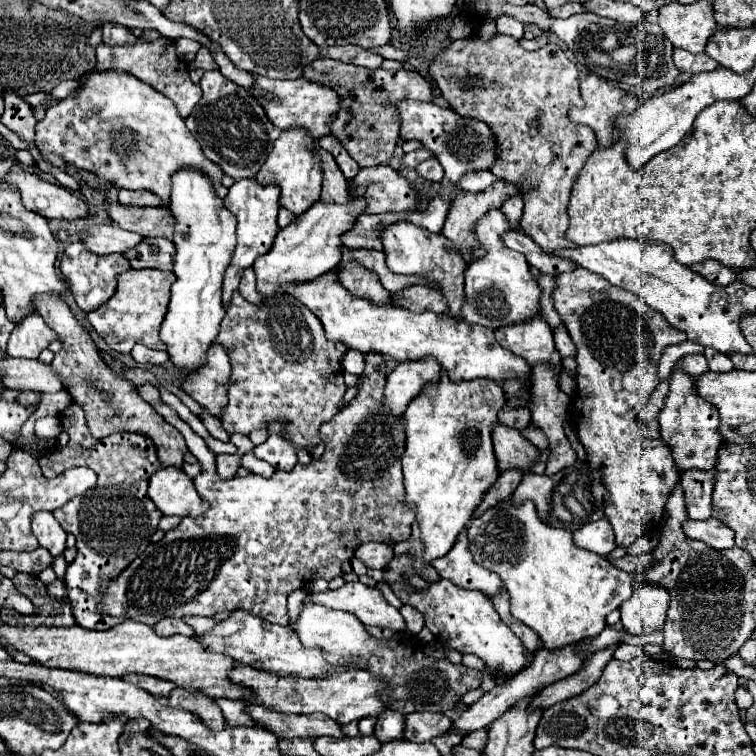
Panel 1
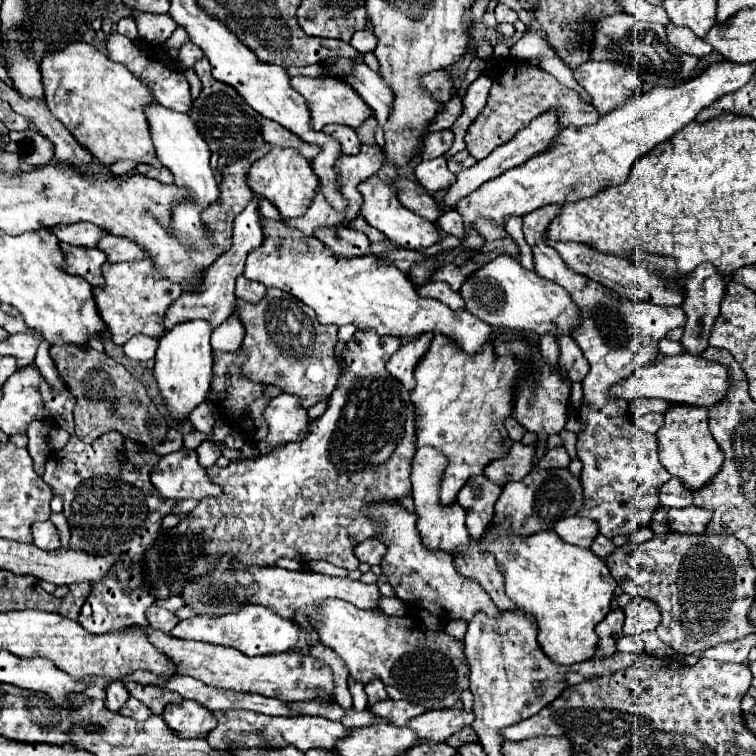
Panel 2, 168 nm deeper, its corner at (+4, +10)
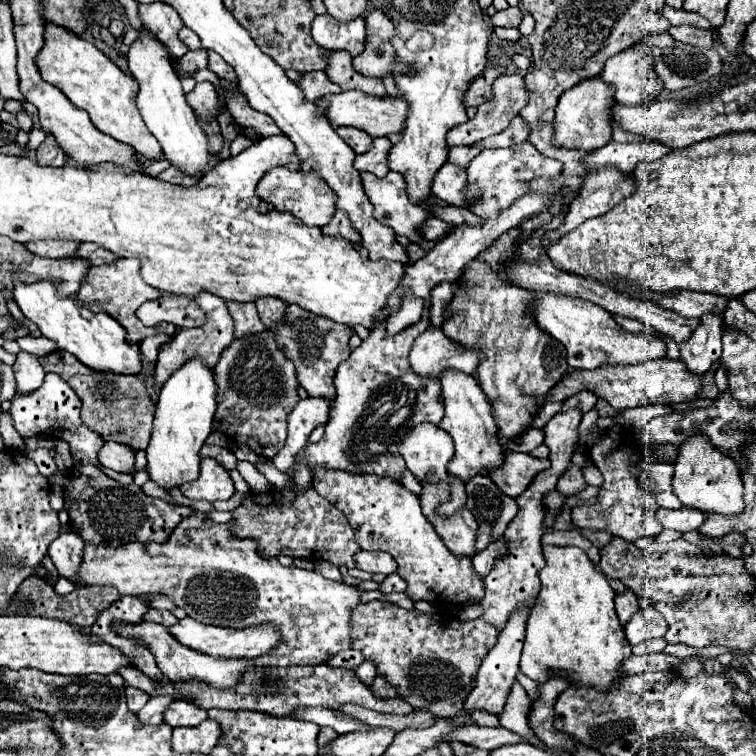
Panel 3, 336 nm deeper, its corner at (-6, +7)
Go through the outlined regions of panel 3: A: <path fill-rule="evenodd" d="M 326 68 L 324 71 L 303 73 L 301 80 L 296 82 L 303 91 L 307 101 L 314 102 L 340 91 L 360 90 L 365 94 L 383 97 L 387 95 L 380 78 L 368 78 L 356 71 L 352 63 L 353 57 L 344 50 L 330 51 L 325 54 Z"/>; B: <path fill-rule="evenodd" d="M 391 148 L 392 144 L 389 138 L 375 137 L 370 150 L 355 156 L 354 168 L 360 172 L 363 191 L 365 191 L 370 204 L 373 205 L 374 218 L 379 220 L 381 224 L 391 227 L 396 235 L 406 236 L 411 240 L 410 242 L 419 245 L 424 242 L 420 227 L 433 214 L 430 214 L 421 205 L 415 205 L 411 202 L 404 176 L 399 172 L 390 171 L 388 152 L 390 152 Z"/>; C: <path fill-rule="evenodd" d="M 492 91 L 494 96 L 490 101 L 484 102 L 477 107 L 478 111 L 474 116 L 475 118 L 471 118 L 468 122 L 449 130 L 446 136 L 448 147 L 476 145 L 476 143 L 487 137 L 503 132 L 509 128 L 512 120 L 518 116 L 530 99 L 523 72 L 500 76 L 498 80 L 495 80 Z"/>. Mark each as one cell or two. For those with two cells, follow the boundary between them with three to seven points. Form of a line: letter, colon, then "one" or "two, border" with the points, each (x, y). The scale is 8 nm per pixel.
A: two, border (324, 71), (333, 82), (342, 90)
B: two, border (389, 171), (382, 177), (366, 171), (360, 173)
C: one

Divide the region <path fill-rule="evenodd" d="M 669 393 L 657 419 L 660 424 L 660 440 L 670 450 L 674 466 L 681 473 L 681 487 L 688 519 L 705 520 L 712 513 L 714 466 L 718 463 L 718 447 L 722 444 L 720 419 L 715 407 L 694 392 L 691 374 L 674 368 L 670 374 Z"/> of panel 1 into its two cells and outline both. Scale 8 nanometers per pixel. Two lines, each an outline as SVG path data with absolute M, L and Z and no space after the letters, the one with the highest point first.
M675 367L670 377L669 393L663 409L657 416L660 440L669 448L674 466L680 473L687 470L710 471L718 463L718 447L723 439L718 411L695 394L694 376Z
M714 468L710 471L687 470L681 473L681 487L688 519L705 520L712 513Z

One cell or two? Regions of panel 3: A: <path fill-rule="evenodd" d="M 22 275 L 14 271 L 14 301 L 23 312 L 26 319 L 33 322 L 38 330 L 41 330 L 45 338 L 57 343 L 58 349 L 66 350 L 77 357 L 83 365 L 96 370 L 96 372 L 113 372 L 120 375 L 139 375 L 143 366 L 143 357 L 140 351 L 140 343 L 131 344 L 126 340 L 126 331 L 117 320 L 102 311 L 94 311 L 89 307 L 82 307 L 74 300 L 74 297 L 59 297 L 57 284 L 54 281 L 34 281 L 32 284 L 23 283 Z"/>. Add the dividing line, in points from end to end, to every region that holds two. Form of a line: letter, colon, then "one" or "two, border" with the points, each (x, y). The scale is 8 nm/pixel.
A: one

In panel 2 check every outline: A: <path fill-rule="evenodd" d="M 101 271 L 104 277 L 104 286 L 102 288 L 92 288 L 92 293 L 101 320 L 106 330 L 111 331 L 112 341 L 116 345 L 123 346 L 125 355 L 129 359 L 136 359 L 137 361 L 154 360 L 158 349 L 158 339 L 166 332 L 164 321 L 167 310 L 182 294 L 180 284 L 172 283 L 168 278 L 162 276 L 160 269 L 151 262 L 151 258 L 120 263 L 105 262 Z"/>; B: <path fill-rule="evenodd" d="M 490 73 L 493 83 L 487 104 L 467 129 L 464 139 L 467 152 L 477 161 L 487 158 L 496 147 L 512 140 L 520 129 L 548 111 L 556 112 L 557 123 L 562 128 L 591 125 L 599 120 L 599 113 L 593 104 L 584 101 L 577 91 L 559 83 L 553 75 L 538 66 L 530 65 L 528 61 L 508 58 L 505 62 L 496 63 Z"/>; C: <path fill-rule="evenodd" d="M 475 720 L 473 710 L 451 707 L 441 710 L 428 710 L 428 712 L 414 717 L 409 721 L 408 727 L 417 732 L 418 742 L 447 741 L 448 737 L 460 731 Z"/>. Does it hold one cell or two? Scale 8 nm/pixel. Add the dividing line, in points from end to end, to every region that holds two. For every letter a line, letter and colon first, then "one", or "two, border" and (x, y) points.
A: two, border (157, 339), (146, 334), (135, 334), (123, 346)
B: one
C: one

